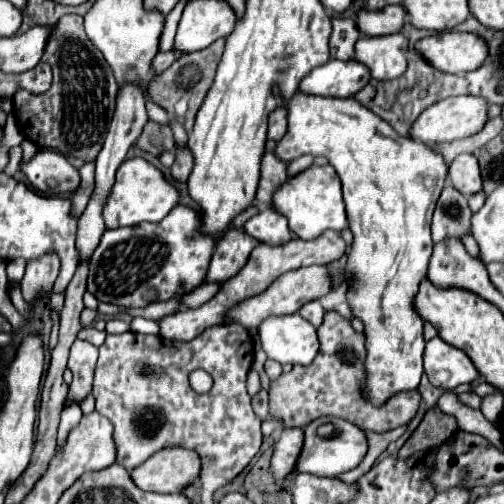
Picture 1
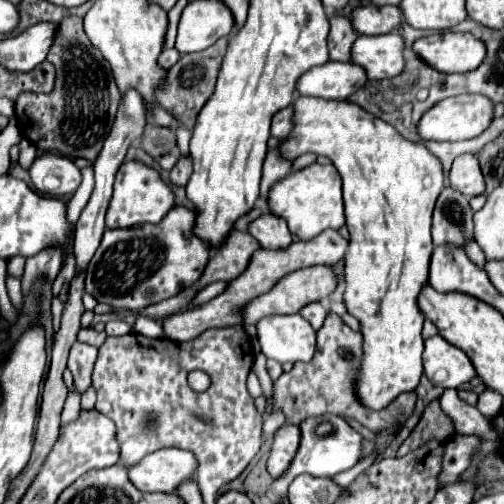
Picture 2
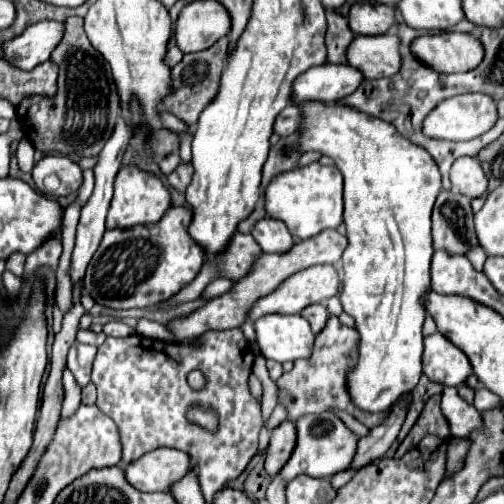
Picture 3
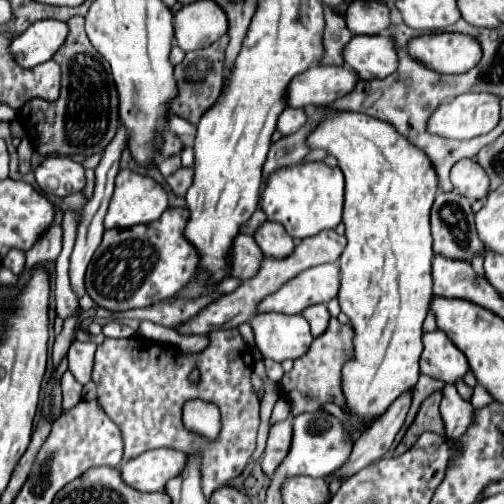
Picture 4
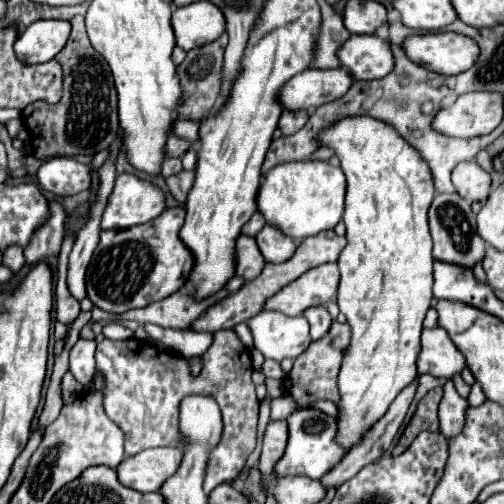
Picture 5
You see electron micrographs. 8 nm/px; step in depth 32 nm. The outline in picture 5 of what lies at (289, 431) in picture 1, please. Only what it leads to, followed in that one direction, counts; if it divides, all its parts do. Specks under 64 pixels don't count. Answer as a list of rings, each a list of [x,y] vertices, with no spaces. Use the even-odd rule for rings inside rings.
[[[270,420],[264,432],[264,440],[262,440],[262,452],[258,458],[258,470],[262,474],[268,474],[274,470],[276,460],[280,460],[280,452],[284,452],[284,444],[286,444],[286,420]]]

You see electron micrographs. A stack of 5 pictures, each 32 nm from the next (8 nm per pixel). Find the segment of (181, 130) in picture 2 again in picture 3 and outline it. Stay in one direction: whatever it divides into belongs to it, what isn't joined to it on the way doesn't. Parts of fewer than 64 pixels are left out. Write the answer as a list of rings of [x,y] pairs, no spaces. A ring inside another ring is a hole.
[[[184,133],[181,134],[180,139],[180,148],[179,148],[179,155],[183,162],[191,162],[192,160],[192,151],[191,151],[191,134]]]

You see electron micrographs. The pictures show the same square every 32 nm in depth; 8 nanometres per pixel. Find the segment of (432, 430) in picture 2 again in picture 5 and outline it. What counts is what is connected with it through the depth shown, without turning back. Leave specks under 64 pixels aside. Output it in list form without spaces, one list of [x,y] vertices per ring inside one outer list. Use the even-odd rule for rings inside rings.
[[[436,386],[434,390],[430,390],[430,392],[418,402],[414,416],[410,418],[410,422],[408,422],[408,426],[404,428],[398,444],[396,444],[394,450],[392,450],[392,456],[402,454],[422,430],[434,430],[434,432],[438,430],[438,404],[440,404],[440,400],[442,400],[442,388]]]

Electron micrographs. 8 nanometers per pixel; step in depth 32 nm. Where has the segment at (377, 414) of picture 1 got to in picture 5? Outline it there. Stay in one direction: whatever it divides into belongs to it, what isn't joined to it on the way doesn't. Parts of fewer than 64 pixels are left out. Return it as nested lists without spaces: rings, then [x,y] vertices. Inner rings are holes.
[[[334,320],[328,336],[324,336],[324,340],[312,342],[294,360],[294,368],[284,378],[284,386],[288,388],[292,398],[298,402],[298,408],[308,408],[308,404],[316,402],[316,400],[332,400],[332,402],[338,400],[336,376],[338,376],[338,370],[340,370],[340,364],[342,364],[342,356],[344,356],[344,348],[348,346],[348,340],[350,340],[348,324],[338,324]]]

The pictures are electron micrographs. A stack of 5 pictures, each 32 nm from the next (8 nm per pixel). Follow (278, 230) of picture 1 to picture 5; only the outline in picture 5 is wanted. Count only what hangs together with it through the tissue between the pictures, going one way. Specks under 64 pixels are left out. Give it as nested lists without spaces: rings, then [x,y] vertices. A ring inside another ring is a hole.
[[[264,226],[258,232],[256,242],[258,242],[258,248],[260,248],[264,260],[270,264],[286,262],[292,256],[292,252],[296,252],[294,240],[284,236],[282,232],[276,232],[272,226]]]

